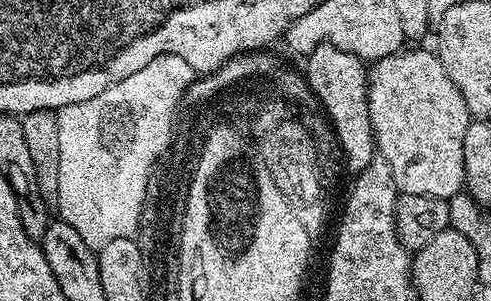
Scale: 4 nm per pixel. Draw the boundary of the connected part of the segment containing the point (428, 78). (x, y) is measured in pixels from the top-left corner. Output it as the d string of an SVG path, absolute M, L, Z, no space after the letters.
M406 48L399 53L388 55L387 58L379 58L377 62L369 67L366 95L368 96L368 112L370 113L372 128L374 129L377 153L388 164L388 168L392 168L394 184L401 193L411 194L412 196L432 196L433 198L445 198L449 200L453 194L459 193L459 191L465 187L464 132L470 127L472 119L468 108L464 104L464 96L460 96L456 84L452 84L452 80L448 80L448 72L444 72L444 68L440 64L437 53L430 51L429 54L426 50L409 50L409 48Z

